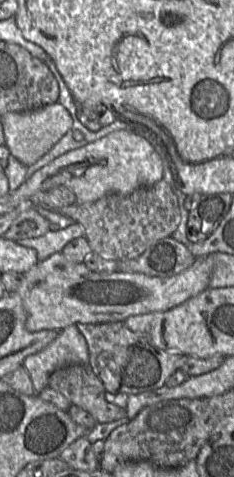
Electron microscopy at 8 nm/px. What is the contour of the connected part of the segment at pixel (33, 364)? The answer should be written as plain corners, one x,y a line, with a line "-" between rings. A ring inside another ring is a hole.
70,325
41,351
28,356
22,366
31,378
36,394
48,387
49,376
68,365
88,365
89,352
77,325

